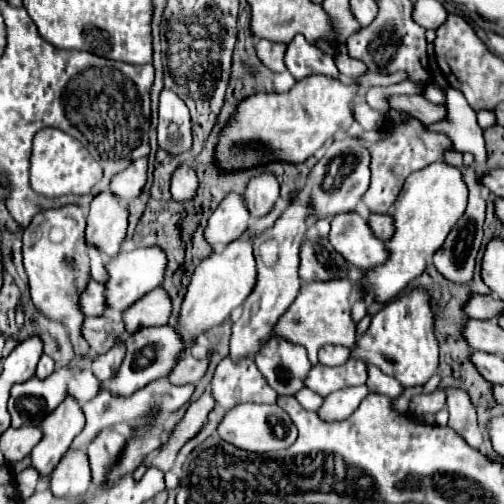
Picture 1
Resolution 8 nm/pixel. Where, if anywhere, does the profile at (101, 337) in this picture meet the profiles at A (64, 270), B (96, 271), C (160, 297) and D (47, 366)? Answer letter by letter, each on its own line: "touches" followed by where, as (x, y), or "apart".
A: touches (83, 336)
B: apart
C: touches (123, 325)
D: apart

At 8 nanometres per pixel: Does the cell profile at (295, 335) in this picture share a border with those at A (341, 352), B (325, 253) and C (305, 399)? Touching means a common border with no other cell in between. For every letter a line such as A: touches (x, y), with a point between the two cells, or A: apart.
A: touches (335, 343)
B: touches (324, 280)
C: apart

